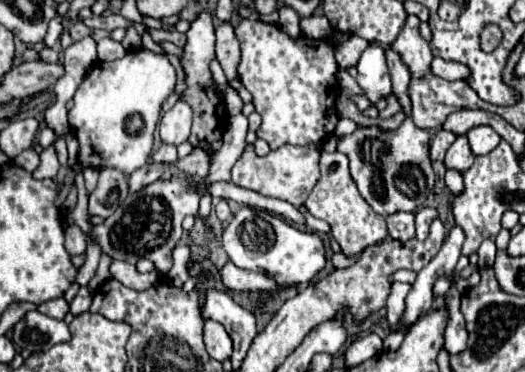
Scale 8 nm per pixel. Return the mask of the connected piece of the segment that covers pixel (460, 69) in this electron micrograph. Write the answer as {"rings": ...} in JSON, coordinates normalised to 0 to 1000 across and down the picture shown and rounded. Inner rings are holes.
{"rings":[[[827,153],[823,159],[823,196],[834,202],[834,207],[842,207],[842,212],[865,218],[865,212],[888,207],[891,185],[884,175],[876,175],[876,169],[861,169],[861,164],[846,164],[838,153]]]}

